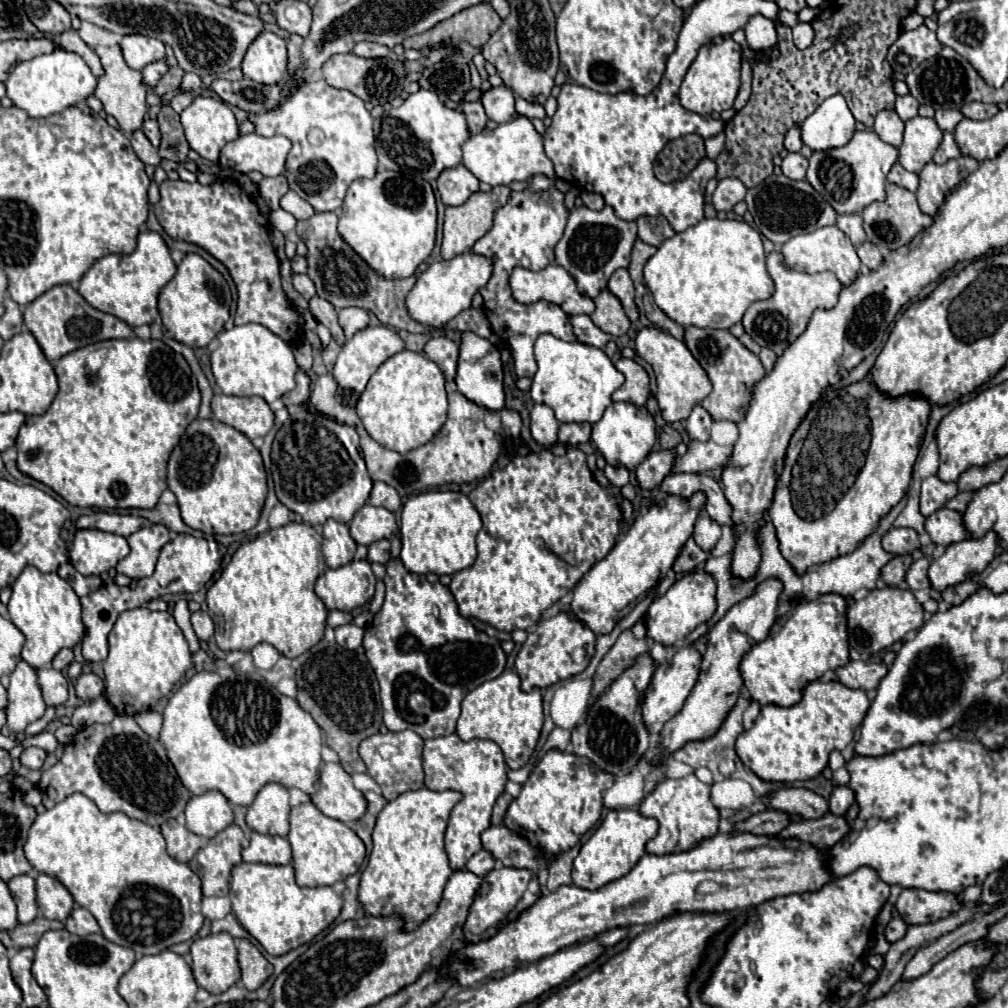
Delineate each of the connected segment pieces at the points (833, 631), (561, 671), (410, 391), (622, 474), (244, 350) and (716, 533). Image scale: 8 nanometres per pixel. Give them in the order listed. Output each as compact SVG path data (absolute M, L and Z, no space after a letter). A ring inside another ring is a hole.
M822 594L810 602L800 602L788 618L780 620L772 630L770 636L758 644L754 644L744 656L740 664L740 672L744 676L744 686L748 688L752 700L758 700L762 706L778 704L778 706L792 706L802 698L802 690L808 682L818 680L828 670L836 670L850 662L850 648L848 648L848 630L846 630L846 610L848 600L840 594Z
M560 612L548 620L540 620L528 634L526 642L522 644L516 656L516 672L522 678L522 690L528 692L532 688L546 688L582 672L594 654L594 646L596 646L596 634L586 624L582 624L580 620L576 620L566 612ZM576 648L584 648L584 662L574 660L572 652Z
M402 350L388 358L370 378L356 404L366 432L384 448L406 454L424 446L446 422L446 390L442 370L422 354Z
M606 464L602 472L604 472L604 476L608 478L608 482L610 482L612 486L616 486L616 488L622 488L622 486L628 484L628 470L626 470L626 468L614 468L614 466Z
M244 324L218 334L220 346L210 354L212 374L218 388L230 396L260 396L268 404L294 388L298 364L292 348L262 324Z
M702 514L696 522L696 528L694 528L694 542L704 550L704 552L710 552L714 548L714 544L718 542L722 530L720 526L706 514Z

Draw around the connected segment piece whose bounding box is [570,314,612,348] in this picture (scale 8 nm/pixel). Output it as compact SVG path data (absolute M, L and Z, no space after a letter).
M586 314L572 316L570 322L572 322L572 328L574 328L576 338L582 344L590 344L590 346L596 346L596 348L604 348L606 342L612 340L612 336L606 334L606 332L602 332L598 326L594 326L594 322L590 320L590 316L586 316Z

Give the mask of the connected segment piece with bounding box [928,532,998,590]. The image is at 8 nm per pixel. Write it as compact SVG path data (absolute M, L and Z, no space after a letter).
M988 532L982 538L966 538L946 546L944 554L934 558L930 564L928 578L932 588L944 590L968 580L972 574L982 572L994 560L996 548L996 532Z

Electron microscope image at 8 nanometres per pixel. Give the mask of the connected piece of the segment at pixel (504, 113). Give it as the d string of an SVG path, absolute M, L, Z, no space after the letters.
M504 86L492 88L486 94L482 94L482 106L484 106L488 118L494 120L496 124L508 122L516 114L516 110L514 110L514 96Z

